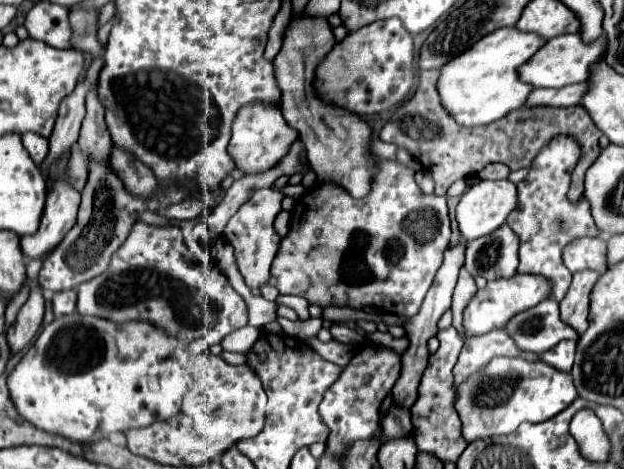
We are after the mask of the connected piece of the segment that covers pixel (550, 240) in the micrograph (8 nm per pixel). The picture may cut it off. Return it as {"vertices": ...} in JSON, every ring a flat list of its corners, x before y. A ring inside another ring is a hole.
{"vertices":[[554,138,534,160,528,176,518,184,518,208,508,216,508,226,520,236,520,266,522,274,540,274,546,276,554,288,552,300,562,300,572,274,562,264,562,246,572,242,578,236,598,236,590,206,584,198,576,204,568,202,566,192,570,186,570,174,578,160,578,144,574,138]]}

